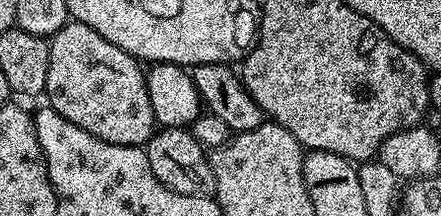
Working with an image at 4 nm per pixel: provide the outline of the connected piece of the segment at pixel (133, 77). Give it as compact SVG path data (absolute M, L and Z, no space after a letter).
M68 20L61 31L49 41L49 75L45 97L48 97L50 108L58 111L69 123L81 127L81 131L89 131L97 139L114 145L146 146L147 140L155 133L156 124L153 107L147 94L147 74L144 66L121 47L109 43L102 35L97 35L93 27L85 27L85 23Z

